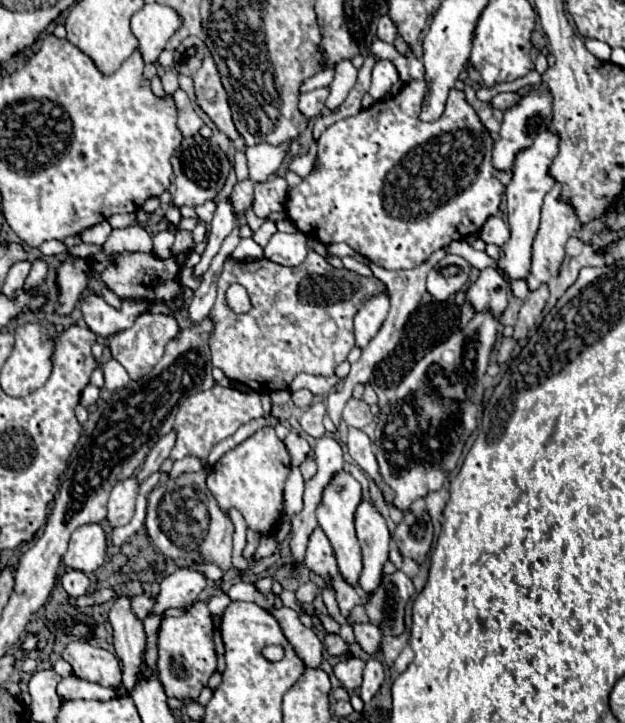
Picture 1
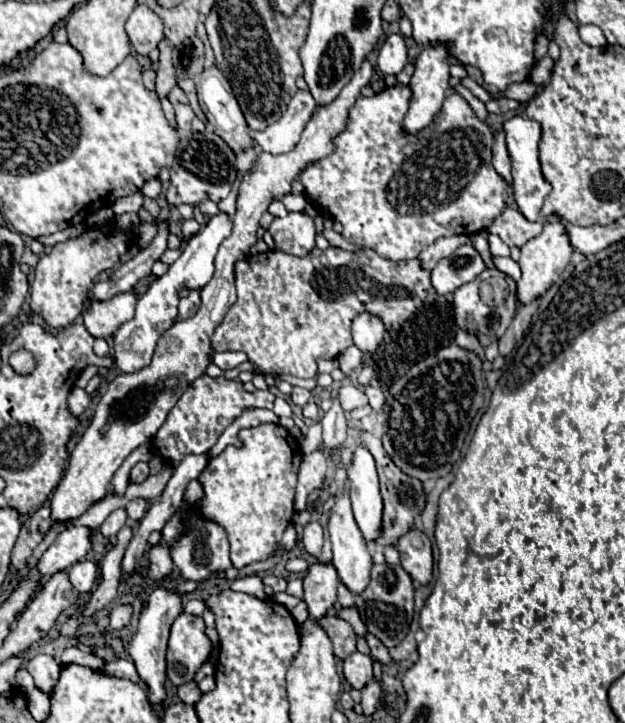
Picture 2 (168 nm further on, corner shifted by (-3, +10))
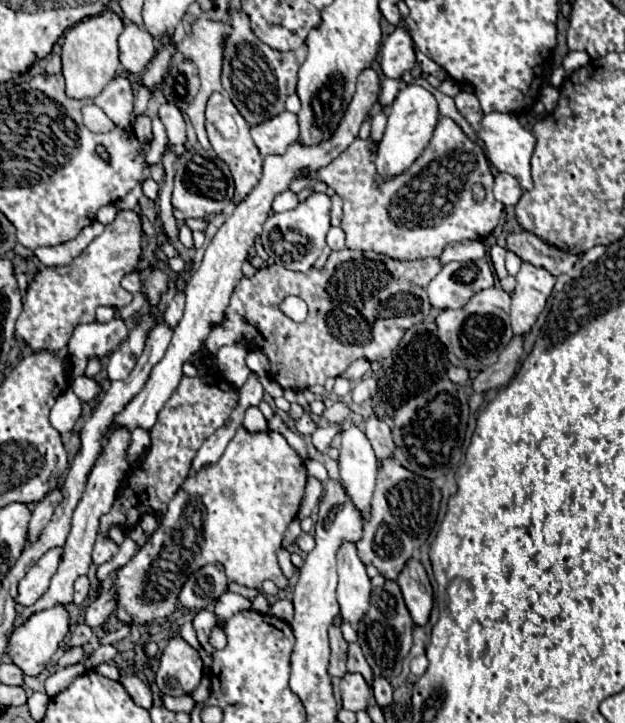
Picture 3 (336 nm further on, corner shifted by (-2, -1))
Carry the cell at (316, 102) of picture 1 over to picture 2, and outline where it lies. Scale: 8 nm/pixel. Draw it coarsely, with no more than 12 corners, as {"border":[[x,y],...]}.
{"border":[[298,91],[270,129],[250,135],[272,155],[298,145],[316,101]]}

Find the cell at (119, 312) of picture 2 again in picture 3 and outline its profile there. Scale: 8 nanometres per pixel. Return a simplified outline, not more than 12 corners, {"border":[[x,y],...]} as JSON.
{"border":[[123,320],[77,326],[67,344],[69,380],[89,358],[109,356],[125,338]]}

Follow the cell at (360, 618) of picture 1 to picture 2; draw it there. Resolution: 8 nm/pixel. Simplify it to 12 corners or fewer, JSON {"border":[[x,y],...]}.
{"border":[[356,607],[338,609],[338,617],[354,627],[356,635],[366,635],[366,627]]}

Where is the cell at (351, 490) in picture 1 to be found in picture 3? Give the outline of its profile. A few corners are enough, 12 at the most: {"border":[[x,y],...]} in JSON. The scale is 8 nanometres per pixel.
{"border":[[355,544],[339,548],[337,602],[355,626],[365,618],[371,580]]}

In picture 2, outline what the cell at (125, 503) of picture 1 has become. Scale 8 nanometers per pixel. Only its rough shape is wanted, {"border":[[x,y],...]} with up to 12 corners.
{"border":[[116,509],[100,525],[104,537],[124,527],[126,509]]}

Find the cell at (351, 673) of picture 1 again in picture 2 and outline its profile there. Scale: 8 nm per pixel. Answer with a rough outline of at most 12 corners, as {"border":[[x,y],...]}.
{"border":[[356,651],[344,659],[344,677],[354,689],[370,681],[372,657]]}

